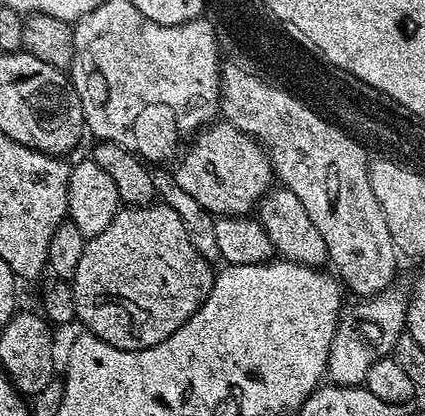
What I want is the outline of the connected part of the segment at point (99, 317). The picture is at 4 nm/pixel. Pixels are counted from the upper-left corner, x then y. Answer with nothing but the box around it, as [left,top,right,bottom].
[72,203,215,351]

